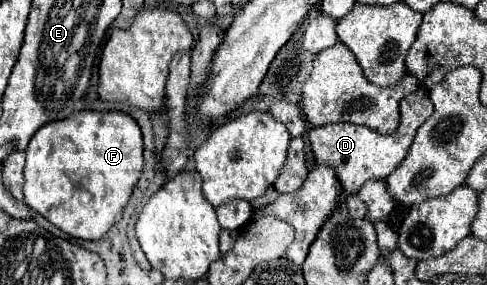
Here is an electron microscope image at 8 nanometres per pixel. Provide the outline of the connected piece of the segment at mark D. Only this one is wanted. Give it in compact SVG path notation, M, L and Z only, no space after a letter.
M419 87L417 91L403 97L399 103L399 111L401 111L401 121L397 131L391 135L379 135L363 125L357 127L353 123L321 125L309 131L309 141L311 141L311 151L315 155L315 161L319 165L331 165L335 169L335 175L347 195L359 193L359 189L371 179L385 179L405 159L417 127L425 123L433 113L433 103L429 99L427 89Z

